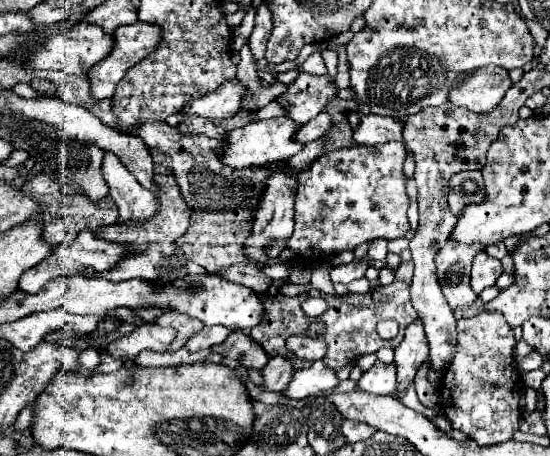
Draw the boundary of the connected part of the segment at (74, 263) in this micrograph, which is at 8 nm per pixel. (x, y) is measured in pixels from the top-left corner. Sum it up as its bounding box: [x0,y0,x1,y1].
[19,229,127,293]

